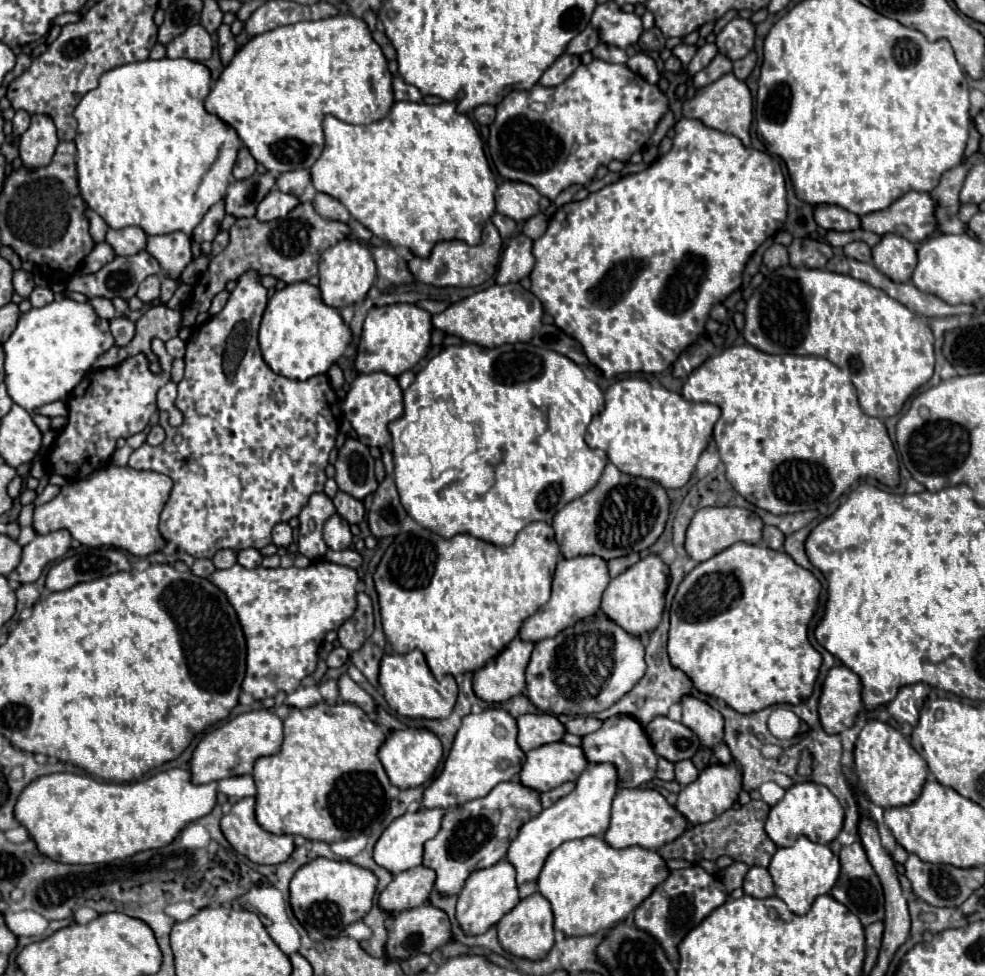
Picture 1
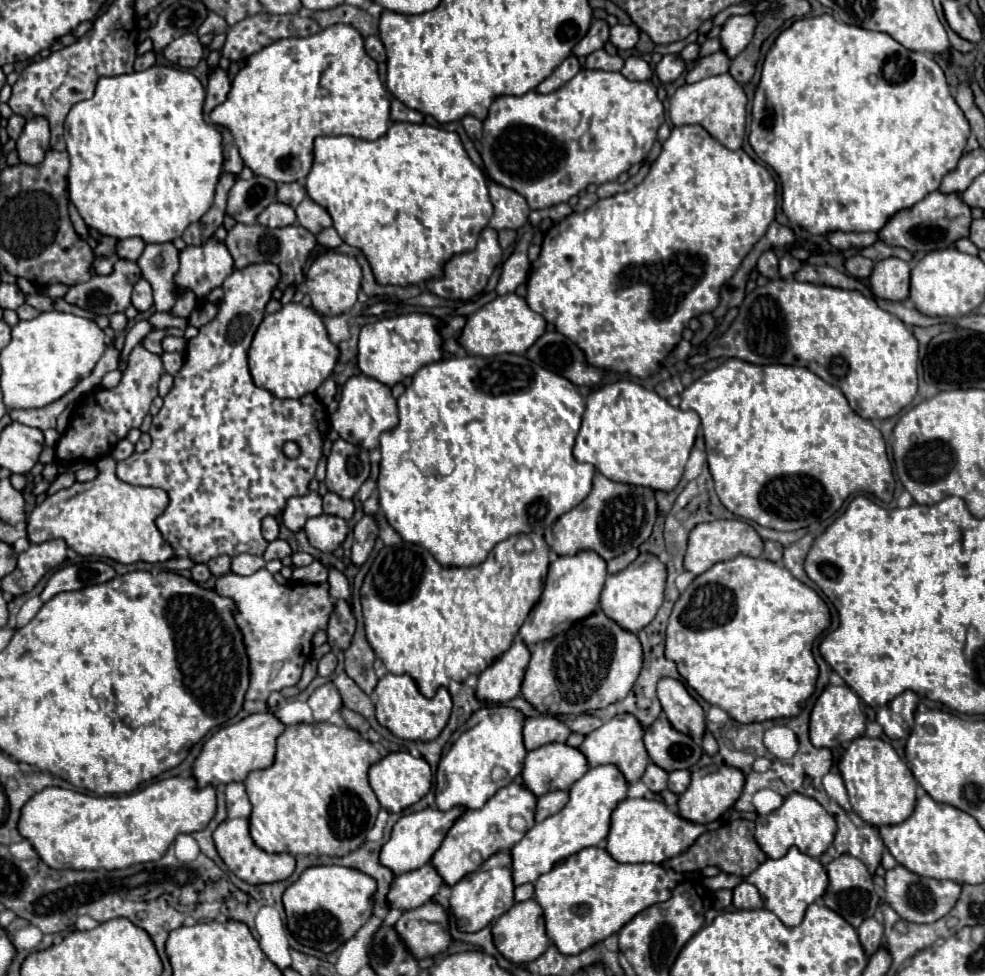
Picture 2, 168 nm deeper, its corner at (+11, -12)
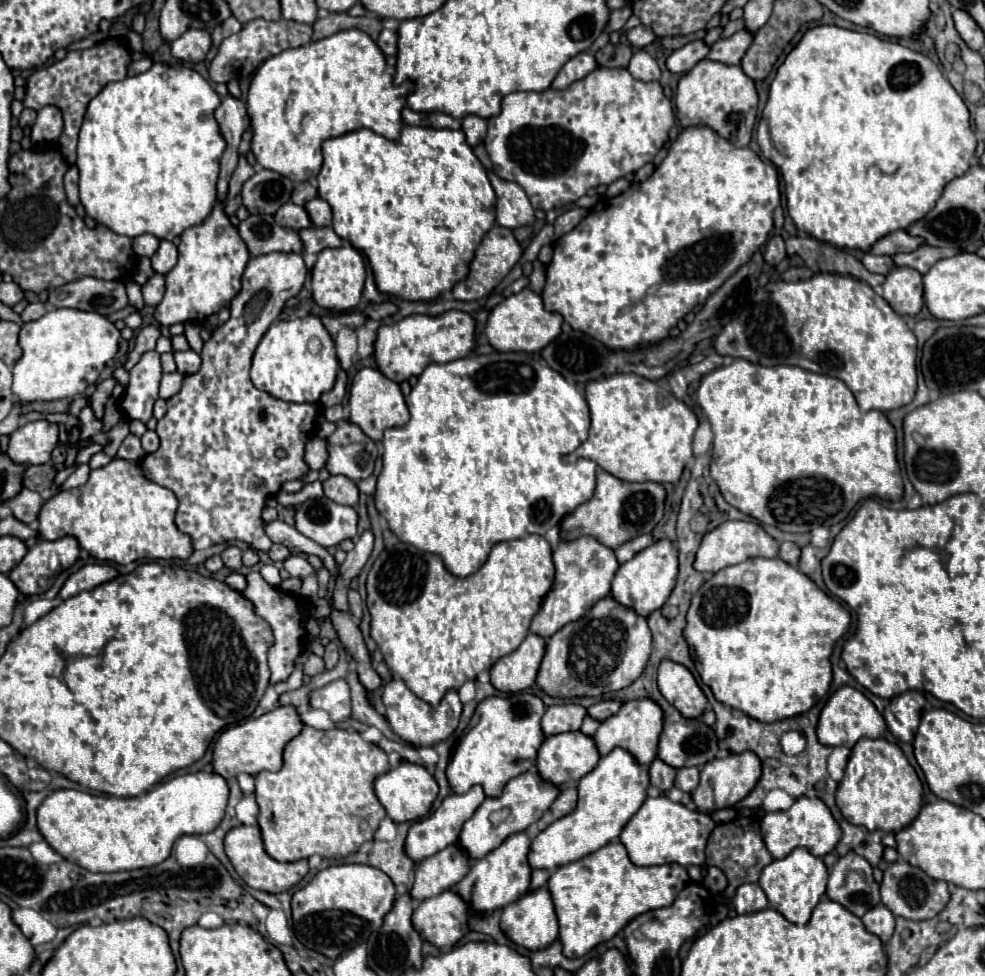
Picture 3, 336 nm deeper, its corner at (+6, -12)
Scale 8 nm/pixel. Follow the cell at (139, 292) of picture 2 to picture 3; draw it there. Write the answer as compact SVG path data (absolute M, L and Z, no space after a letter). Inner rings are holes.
M153 274L141 286L141 292L143 292L143 300L147 306L157 306L165 294L165 278L161 274Z

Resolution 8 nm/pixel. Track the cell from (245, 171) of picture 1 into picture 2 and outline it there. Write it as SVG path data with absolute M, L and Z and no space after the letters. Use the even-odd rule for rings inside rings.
M230 146L228 154L226 154L226 160L224 160L224 172L232 172L232 174L240 174L244 162L236 150L236 146Z

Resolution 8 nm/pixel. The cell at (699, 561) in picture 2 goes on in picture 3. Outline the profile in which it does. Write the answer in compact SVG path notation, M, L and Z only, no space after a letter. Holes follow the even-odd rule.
M729 520L717 528L713 528L711 532L707 532L699 544L693 568L697 572L717 572L725 566L733 566L733 564L741 564L749 558L775 558L779 550L777 540L773 540L759 524L755 522L745 522L745 520Z

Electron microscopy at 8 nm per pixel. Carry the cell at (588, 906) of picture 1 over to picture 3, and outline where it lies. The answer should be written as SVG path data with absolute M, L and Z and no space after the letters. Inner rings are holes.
M611 842L579 862L557 868L551 874L547 888L559 920L563 954L567 958L585 956L593 946L611 940L621 932L635 916L647 910L671 906L687 882L689 874L685 866L635 866L627 858L625 846L619 842Z

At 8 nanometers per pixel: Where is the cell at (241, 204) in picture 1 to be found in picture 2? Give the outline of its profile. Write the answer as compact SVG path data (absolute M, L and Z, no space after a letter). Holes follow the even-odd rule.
M252 176L250 180L238 178L228 196L226 212L242 224L254 224L258 214L276 200L276 182L264 176Z

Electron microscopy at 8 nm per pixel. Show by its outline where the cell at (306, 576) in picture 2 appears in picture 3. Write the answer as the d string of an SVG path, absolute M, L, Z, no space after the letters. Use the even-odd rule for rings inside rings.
M291 554L285 562L283 562L283 568L291 574L291 576L295 576L295 578L307 578L307 576L315 576L317 574L317 570L305 560L305 558L301 558L301 556L295 556L295 554Z

